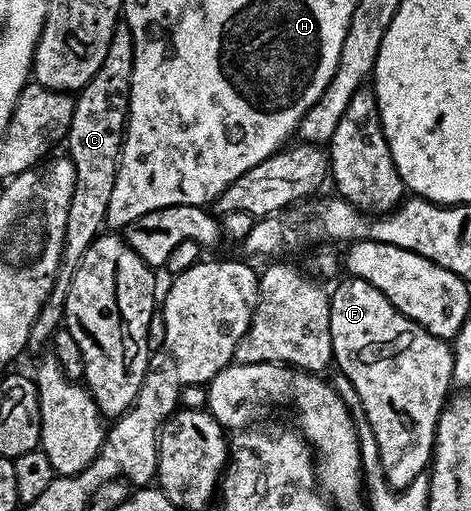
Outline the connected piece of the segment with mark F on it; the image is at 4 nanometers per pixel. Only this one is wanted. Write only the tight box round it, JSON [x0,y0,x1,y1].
[329,277,453,489]

